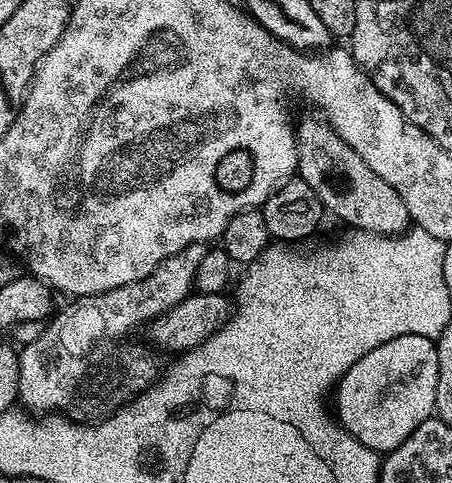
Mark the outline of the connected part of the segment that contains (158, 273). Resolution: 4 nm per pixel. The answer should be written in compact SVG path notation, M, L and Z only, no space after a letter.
M193 243L187 249L167 257L147 277L131 281L131 285L119 285L119 289L107 289L107 293L78 295L65 308L58 310L45 323L45 331L36 341L24 344L19 351L19 393L20 406L37 413L56 413L75 423L92 425L114 415L120 407L152 387L159 378L159 367L153 359L140 359L137 355L125 355L125 347L120 339L128 337L132 331L144 328L167 309L179 305L194 290L197 270L203 261L206 244Z

